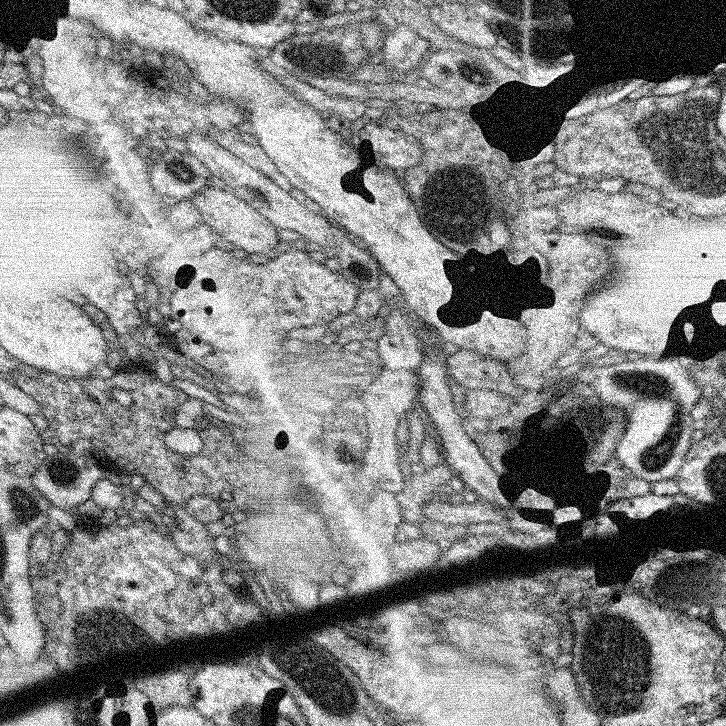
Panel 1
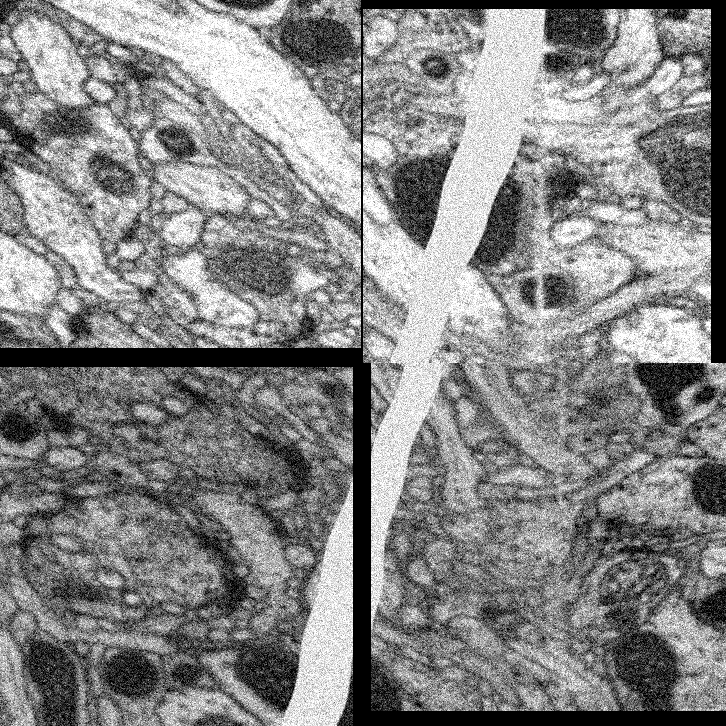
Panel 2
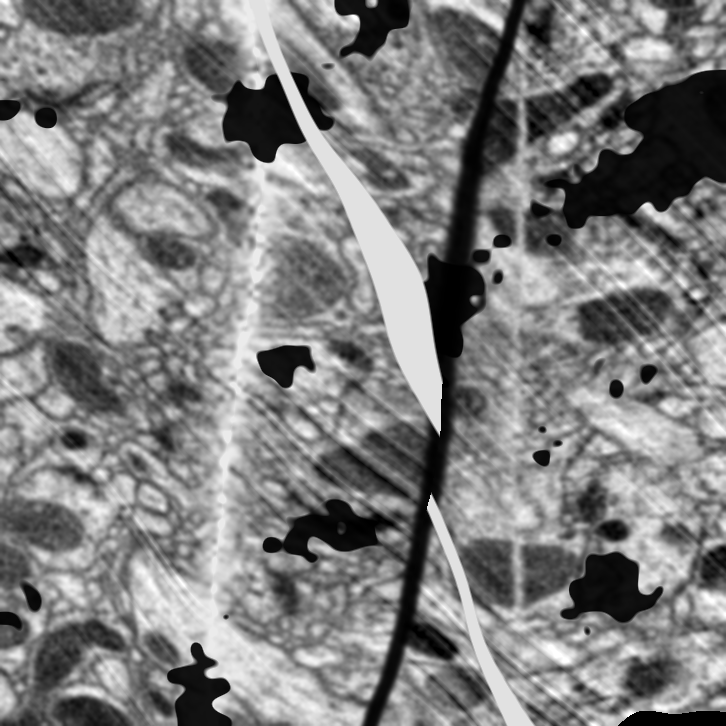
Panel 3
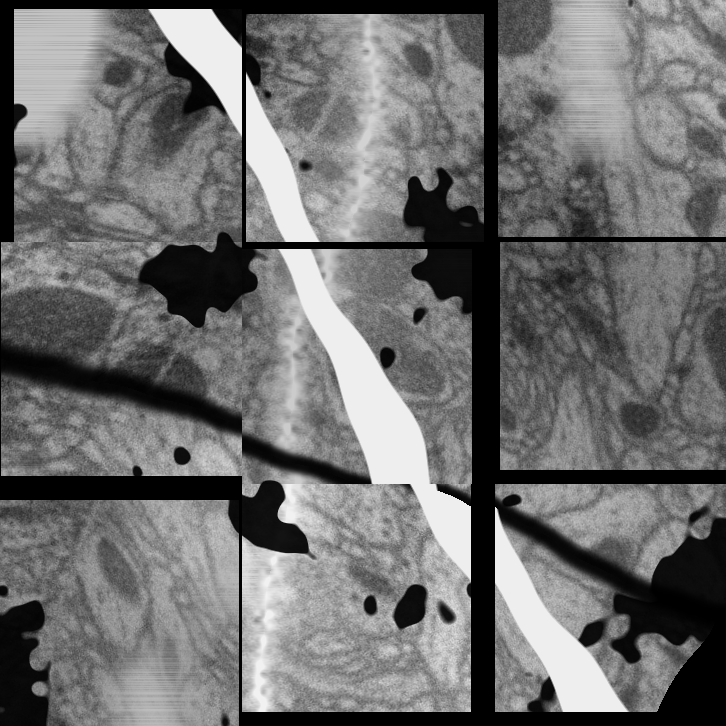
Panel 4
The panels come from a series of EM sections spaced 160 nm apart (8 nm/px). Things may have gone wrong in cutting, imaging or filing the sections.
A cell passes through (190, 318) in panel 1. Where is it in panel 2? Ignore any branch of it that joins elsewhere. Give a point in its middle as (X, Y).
(215, 304)

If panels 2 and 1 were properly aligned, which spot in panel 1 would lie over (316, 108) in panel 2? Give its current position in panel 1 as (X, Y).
(332, 125)

